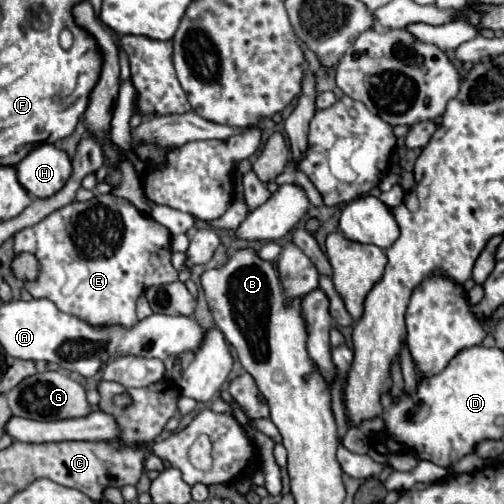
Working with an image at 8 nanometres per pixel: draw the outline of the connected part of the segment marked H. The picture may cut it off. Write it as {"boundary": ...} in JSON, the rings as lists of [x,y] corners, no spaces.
{"boundary":[[[41,144],[27,154],[17,166],[19,184],[37,198],[57,194],[71,176],[69,156],[53,144]]]}

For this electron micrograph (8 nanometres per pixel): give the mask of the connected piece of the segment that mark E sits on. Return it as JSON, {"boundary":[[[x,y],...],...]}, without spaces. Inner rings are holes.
{"boundary":[[[101,194],[89,202],[73,202],[55,210],[39,224],[23,228],[15,234],[15,254],[31,252],[41,264],[39,278],[27,282],[25,290],[33,298],[51,300],[61,312],[77,316],[89,326],[123,326],[133,328],[137,324],[135,302],[151,286],[161,286],[177,280],[177,270],[171,266],[169,230],[157,224],[151,216],[141,214],[129,200],[115,194]]]}

